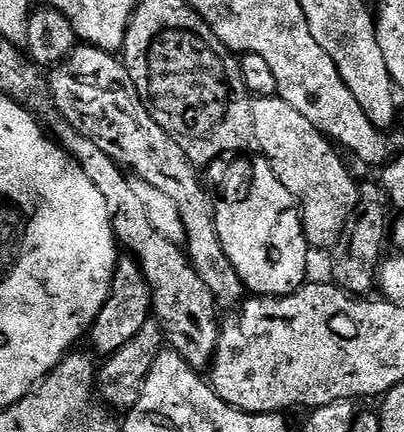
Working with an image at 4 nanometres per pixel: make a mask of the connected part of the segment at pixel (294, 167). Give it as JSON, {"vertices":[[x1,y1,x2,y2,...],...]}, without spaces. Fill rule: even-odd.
{"vertices":[[256,97,251,107,258,153,269,160,277,180,281,180,281,184,285,184,285,188,289,188,289,192,295,197,303,215,303,231,307,237,308,247,315,249,316,246,324,252,330,251,339,242,347,221,351,219,351,214,359,203,359,186,351,179,351,174,343,163,344,155,336,149,331,139,325,137,316,126,309,124,309,120,305,120,305,116,301,116,301,112,293,108,293,104,285,104,283,98]]}

